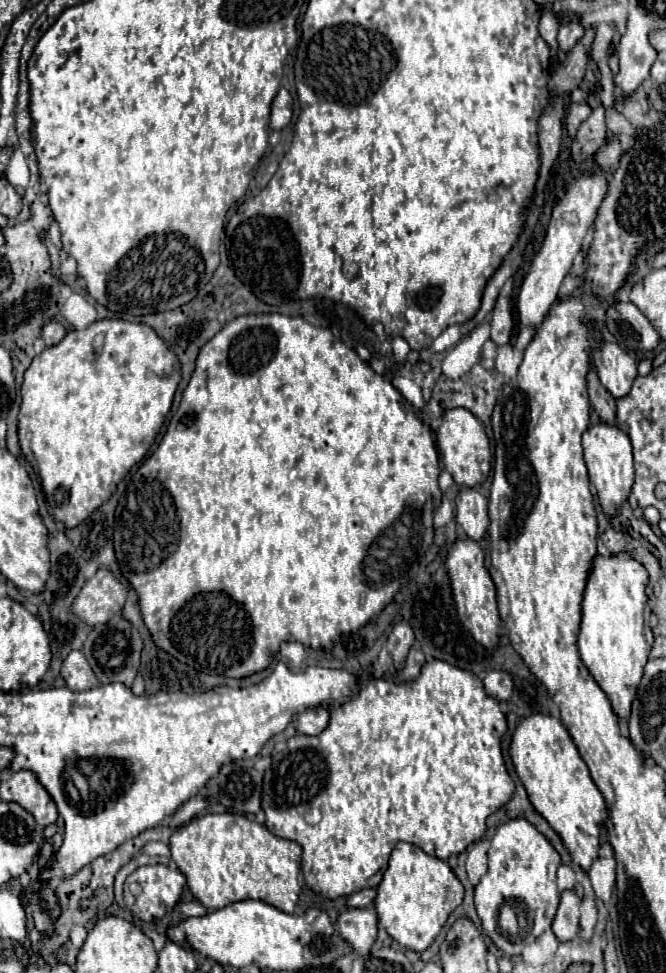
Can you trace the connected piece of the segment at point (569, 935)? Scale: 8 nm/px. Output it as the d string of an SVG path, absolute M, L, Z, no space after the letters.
M575 890L561 894L561 904L553 920L553 932L561 942L569 942L579 934L579 906L581 898Z

